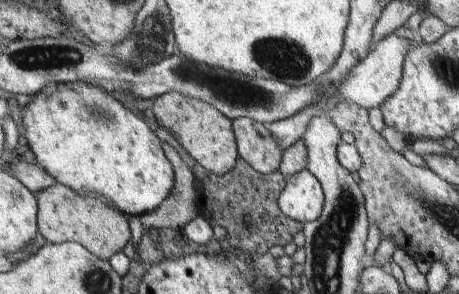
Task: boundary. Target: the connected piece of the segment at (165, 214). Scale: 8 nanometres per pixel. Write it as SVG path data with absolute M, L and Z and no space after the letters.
M162 141L165 154L172 161L176 172L176 181L172 193L161 203L161 208L155 212L157 214L156 228L169 226L173 230L182 232L183 227L193 220L197 213L193 212L193 205L197 196L195 189L195 174L193 170L185 164L181 154L169 144Z

